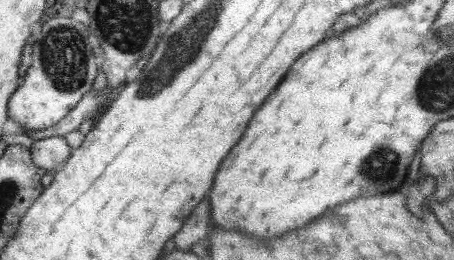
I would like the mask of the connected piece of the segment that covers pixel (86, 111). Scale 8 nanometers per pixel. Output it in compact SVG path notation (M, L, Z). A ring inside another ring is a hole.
M108 85L104 92L100 92L97 96L96 92L92 89L82 96L82 99L70 110L66 117L58 121L58 124L52 125L47 129L40 129L40 131L18 127L18 134L23 133L33 137L34 140L40 140L52 136L65 136L67 133L77 131L80 125L88 118L96 120L100 113L105 112L106 106L112 99L112 89L113 87Z

